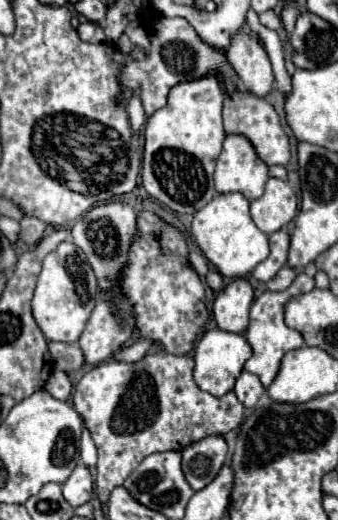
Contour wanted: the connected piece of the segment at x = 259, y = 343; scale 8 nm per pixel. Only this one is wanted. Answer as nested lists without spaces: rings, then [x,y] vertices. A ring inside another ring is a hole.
[[[299,273],[295,283],[287,289],[287,291],[281,291],[281,293],[271,293],[271,291],[265,291],[259,299],[255,299],[255,303],[251,305],[251,313],[249,313],[249,327],[247,327],[247,341],[251,343],[253,347],[253,357],[245,363],[245,371],[257,375],[263,383],[263,387],[269,387],[273,383],[273,379],[277,377],[279,373],[279,365],[281,365],[281,359],[287,351],[291,349],[297,349],[301,347],[305,341],[303,337],[299,335],[299,331],[291,329],[285,325],[283,321],[283,303],[287,303],[287,299],[295,297],[295,295],[301,295],[301,293],[307,293],[315,287],[315,281],[313,277],[305,275],[305,273]]]

